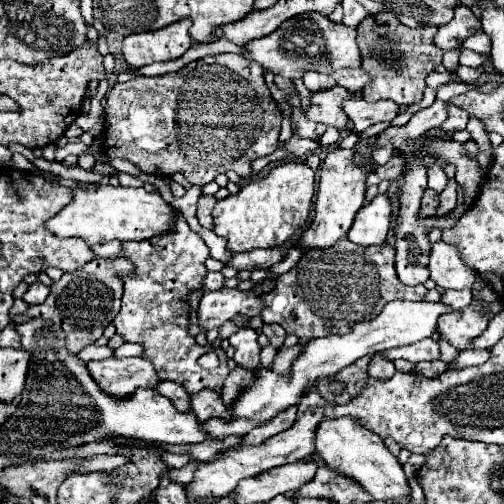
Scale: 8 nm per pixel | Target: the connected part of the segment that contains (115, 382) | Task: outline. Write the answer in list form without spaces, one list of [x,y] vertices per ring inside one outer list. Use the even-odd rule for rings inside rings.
[[[108,358],[86,364],[92,378],[108,394],[128,396],[136,388],[156,388],[158,374],[146,358]]]

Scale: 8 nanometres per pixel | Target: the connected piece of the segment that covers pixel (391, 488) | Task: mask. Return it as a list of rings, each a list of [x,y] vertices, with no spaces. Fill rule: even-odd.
[[[350,416],[322,420],[318,424],[318,428],[316,428],[316,454],[326,462],[326,466],[330,466],[338,472],[344,472],[344,474],[348,474],[348,478],[360,482],[364,486],[364,490],[372,494],[372,500],[398,500],[398,502],[404,502],[406,494],[410,492],[410,486],[406,482],[404,470],[402,470],[398,458],[388,452],[388,448],[384,446],[380,436],[376,436],[374,432],[370,432],[368,428],[364,428],[362,424],[358,424]]]

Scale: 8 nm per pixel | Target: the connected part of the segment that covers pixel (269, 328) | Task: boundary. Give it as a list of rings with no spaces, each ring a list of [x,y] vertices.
[[[264,324],[264,326],[262,326],[262,332],[268,336],[268,340],[270,340],[270,344],[272,344],[274,348],[280,348],[280,346],[284,344],[286,332],[284,332],[284,328],[282,328],[280,324]]]

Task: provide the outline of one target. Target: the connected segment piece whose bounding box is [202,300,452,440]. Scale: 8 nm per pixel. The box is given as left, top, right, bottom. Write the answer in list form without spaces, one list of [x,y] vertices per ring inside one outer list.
[[[394,300],[390,304],[384,306],[384,310],[370,322],[358,322],[352,332],[348,334],[328,334],[322,338],[312,338],[302,346],[300,356],[292,362],[292,370],[288,374],[274,374],[272,370],[258,366],[254,370],[254,378],[252,384],[246,386],[238,398],[234,400],[234,404],[228,408],[230,412],[230,420],[226,418],[210,418],[206,422],[202,422],[202,428],[206,430],[206,436],[210,440],[224,440],[228,436],[244,436],[250,430],[266,424],[268,420],[272,420],[276,414],[284,412],[286,408],[294,406],[318,380],[322,378],[330,378],[334,374],[338,374],[342,368],[354,364],[358,358],[366,356],[366,354],[376,354],[388,348],[396,348],[396,346],[406,346],[406,344],[414,344],[422,338],[428,338],[436,332],[436,320],[440,314],[450,312],[452,308],[448,308],[446,304],[440,302],[402,302],[402,300]]]

